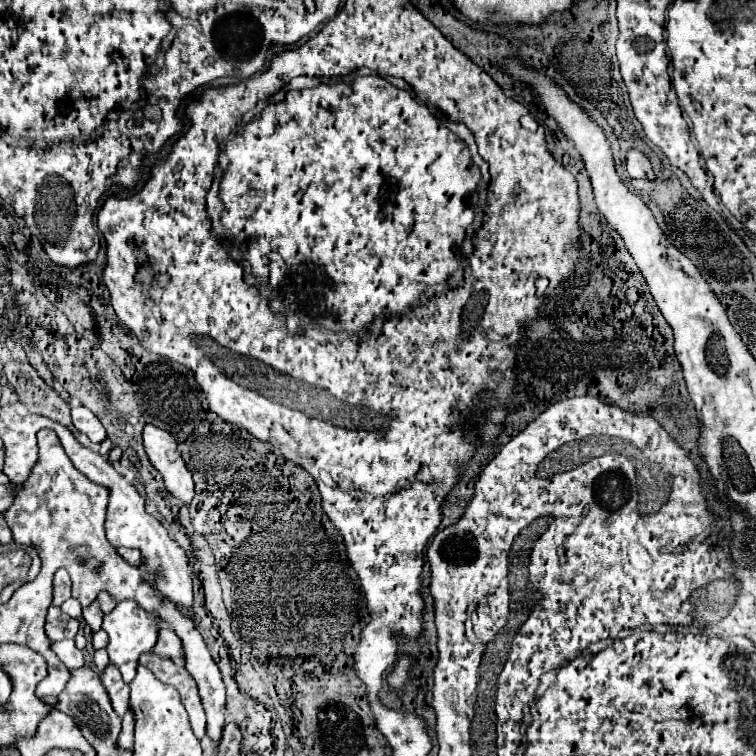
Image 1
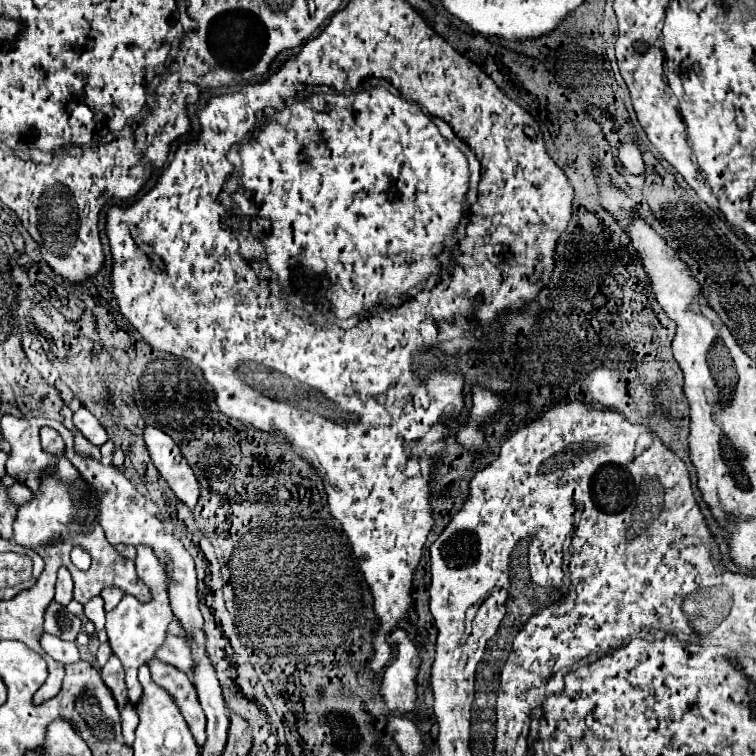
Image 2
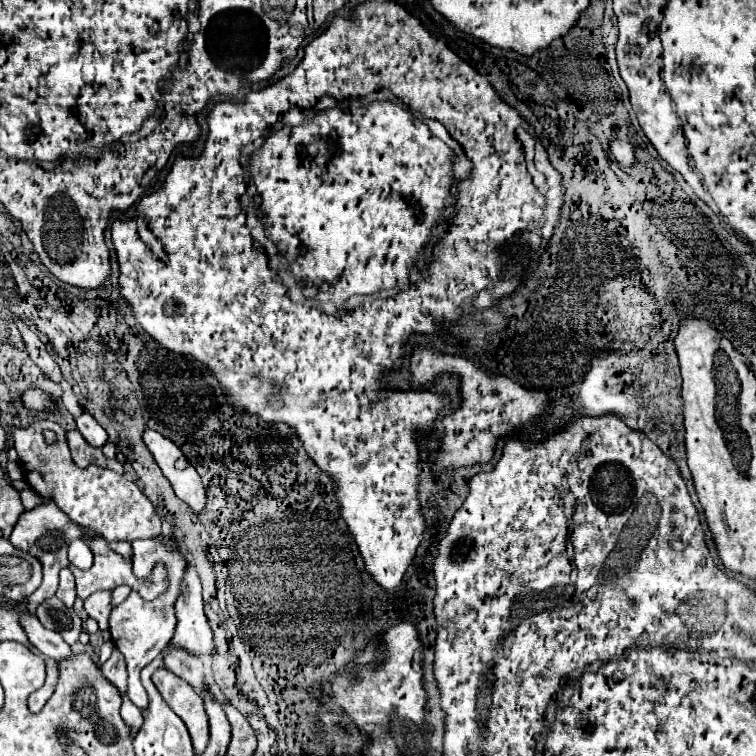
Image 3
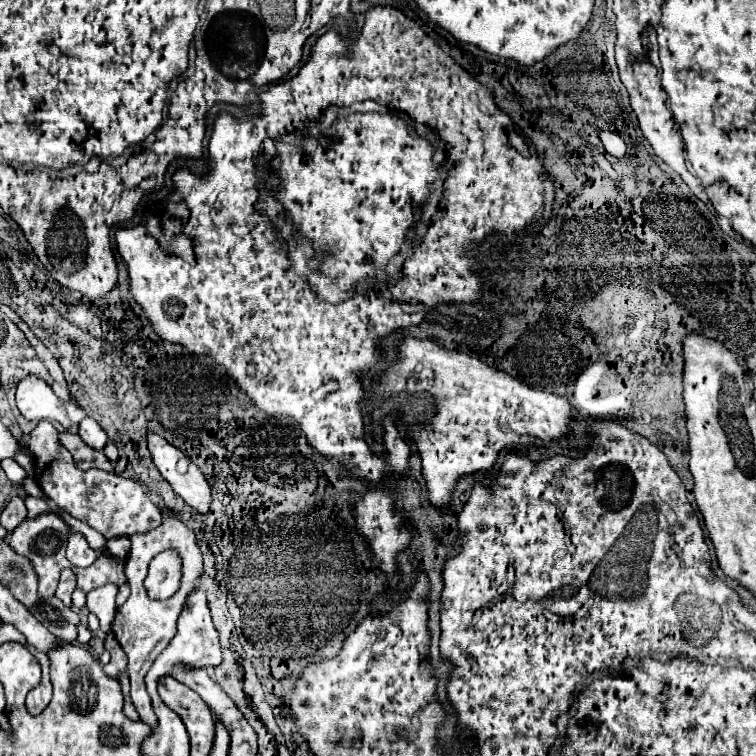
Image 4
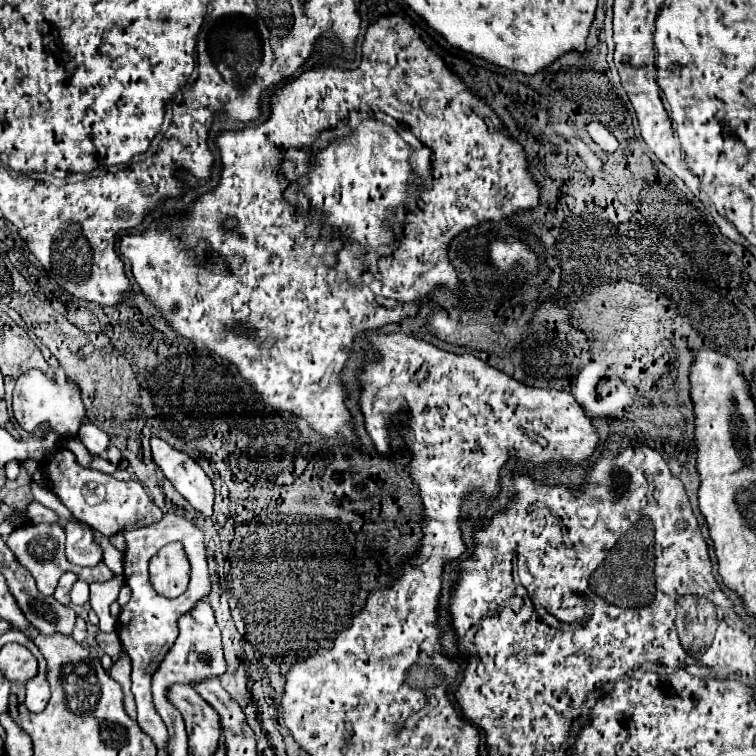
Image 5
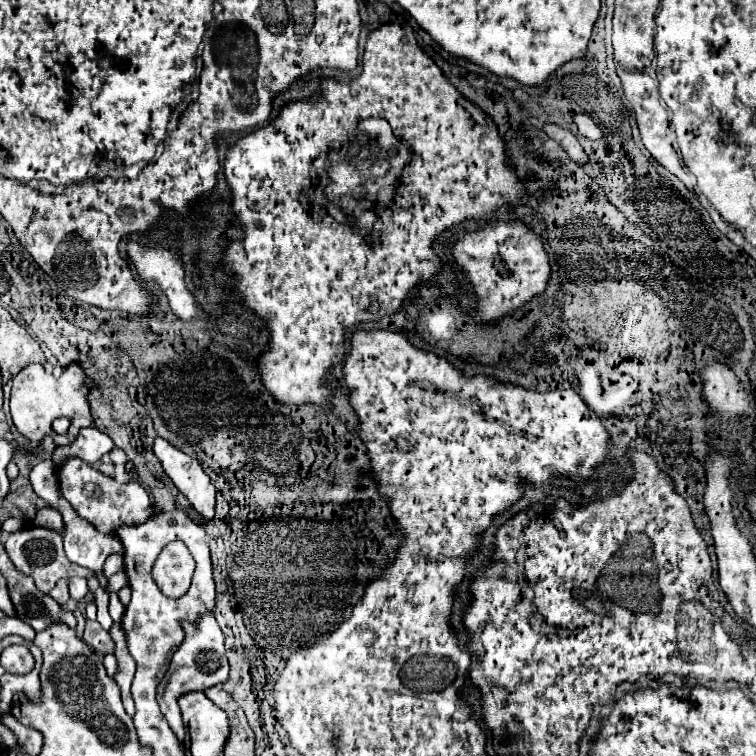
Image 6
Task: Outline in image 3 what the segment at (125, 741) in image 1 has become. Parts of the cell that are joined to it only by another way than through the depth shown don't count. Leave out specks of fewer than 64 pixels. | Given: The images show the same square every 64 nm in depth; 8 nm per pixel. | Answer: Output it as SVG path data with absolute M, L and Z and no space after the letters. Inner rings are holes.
M128 696L122 698L122 718L124 718L126 724L132 728L132 732L138 732L140 726L144 724L144 716L142 716L142 712L130 702Z

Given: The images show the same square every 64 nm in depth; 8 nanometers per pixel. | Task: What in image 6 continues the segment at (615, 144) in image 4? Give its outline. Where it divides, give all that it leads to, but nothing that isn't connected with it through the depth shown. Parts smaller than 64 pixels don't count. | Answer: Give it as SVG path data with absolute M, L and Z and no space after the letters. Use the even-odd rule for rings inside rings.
M576 114L576 116L574 116L574 124L576 124L578 132L580 132L582 136L590 138L590 140L598 140L598 138L604 136L602 130L594 124L594 120L592 120L590 116L586 116L586 114Z

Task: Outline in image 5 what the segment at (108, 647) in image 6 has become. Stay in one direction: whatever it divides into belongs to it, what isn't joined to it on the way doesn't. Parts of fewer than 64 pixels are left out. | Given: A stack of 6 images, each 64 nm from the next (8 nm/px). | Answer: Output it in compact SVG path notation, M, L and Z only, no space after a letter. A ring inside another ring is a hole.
M96 632L96 642L98 646L112 658L112 660L118 660L120 652L122 652L122 646L120 646L120 640L118 636L112 632L112 634L104 634L104 632Z

